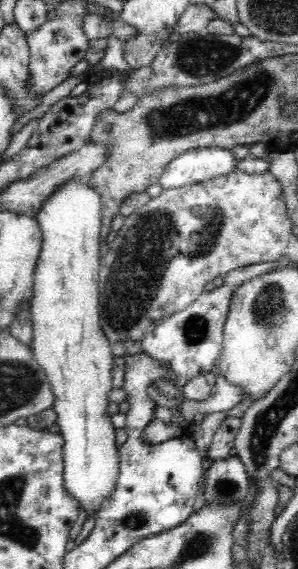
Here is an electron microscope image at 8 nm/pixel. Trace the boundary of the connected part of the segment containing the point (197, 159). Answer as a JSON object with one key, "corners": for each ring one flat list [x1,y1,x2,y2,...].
{"corners":[[206,147,179,154,161,173,158,183,167,189,207,182,238,169,232,150]]}

